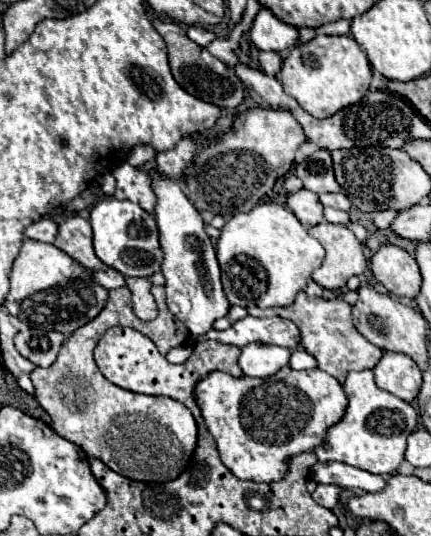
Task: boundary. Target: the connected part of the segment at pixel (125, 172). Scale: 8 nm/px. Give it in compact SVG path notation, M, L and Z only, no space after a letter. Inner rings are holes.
M122 163L112 171L112 175L118 181L116 191L114 191L116 199L134 201L144 211L154 213L156 195L154 195L154 189L152 189L152 177L146 169L136 169L128 163Z

